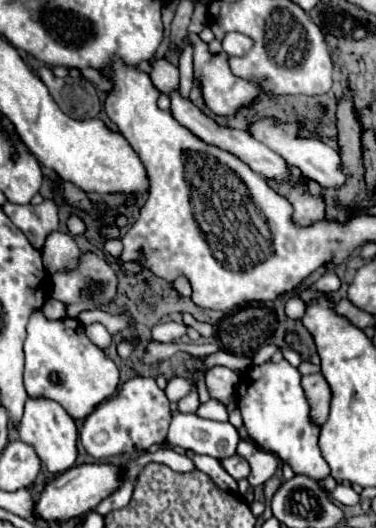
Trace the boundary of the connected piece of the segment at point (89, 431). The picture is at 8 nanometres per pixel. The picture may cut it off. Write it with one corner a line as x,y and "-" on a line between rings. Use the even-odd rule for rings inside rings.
135,375
127,379
115,395
105,399
105,403
101,403
101,407
97,407
93,415
85,419
79,437
85,451
97,459
115,455
137,455
165,439
169,421
171,421
169,401
165,393
157,387
155,379

